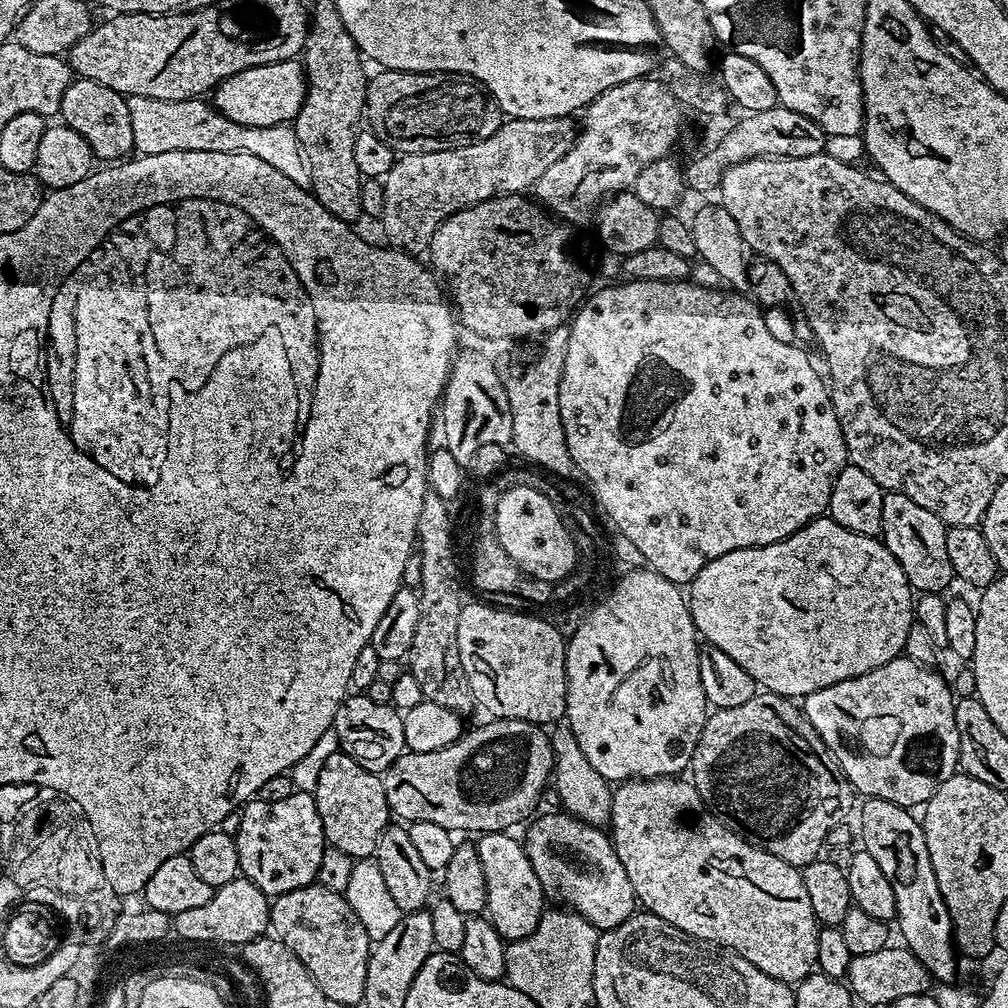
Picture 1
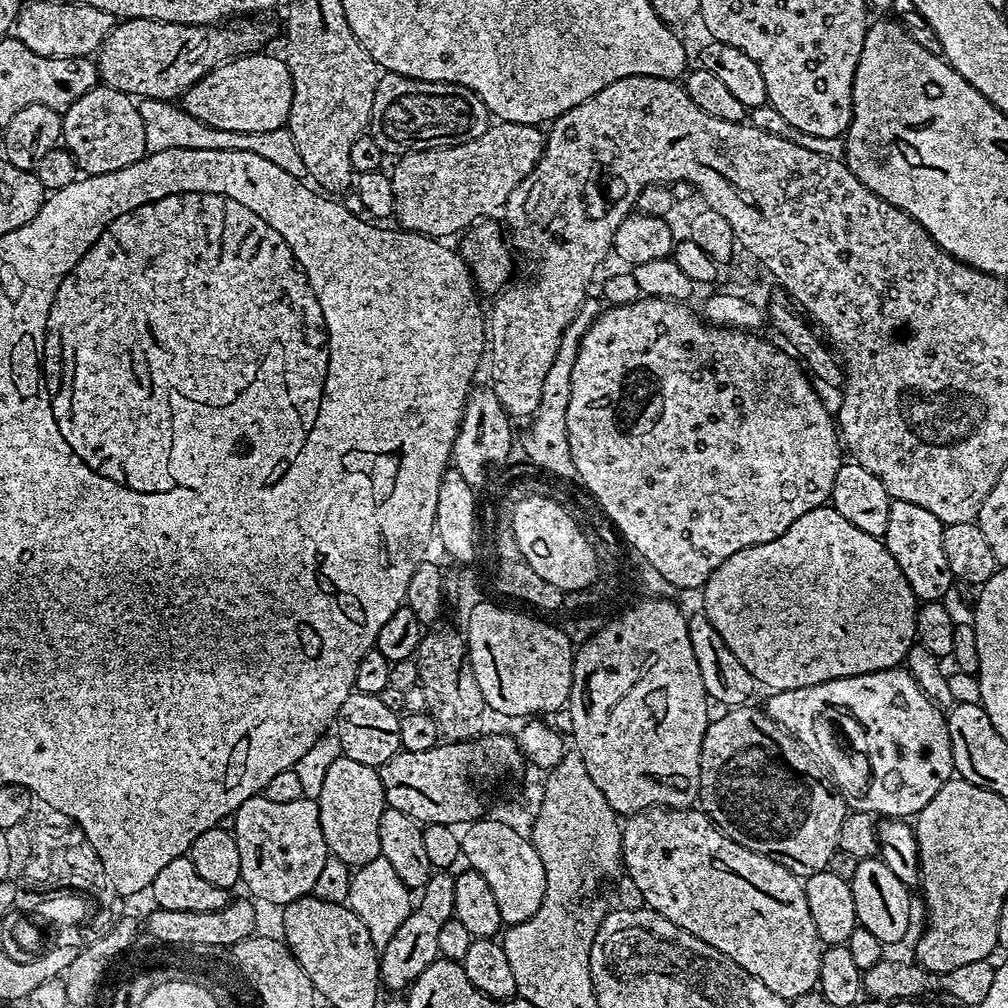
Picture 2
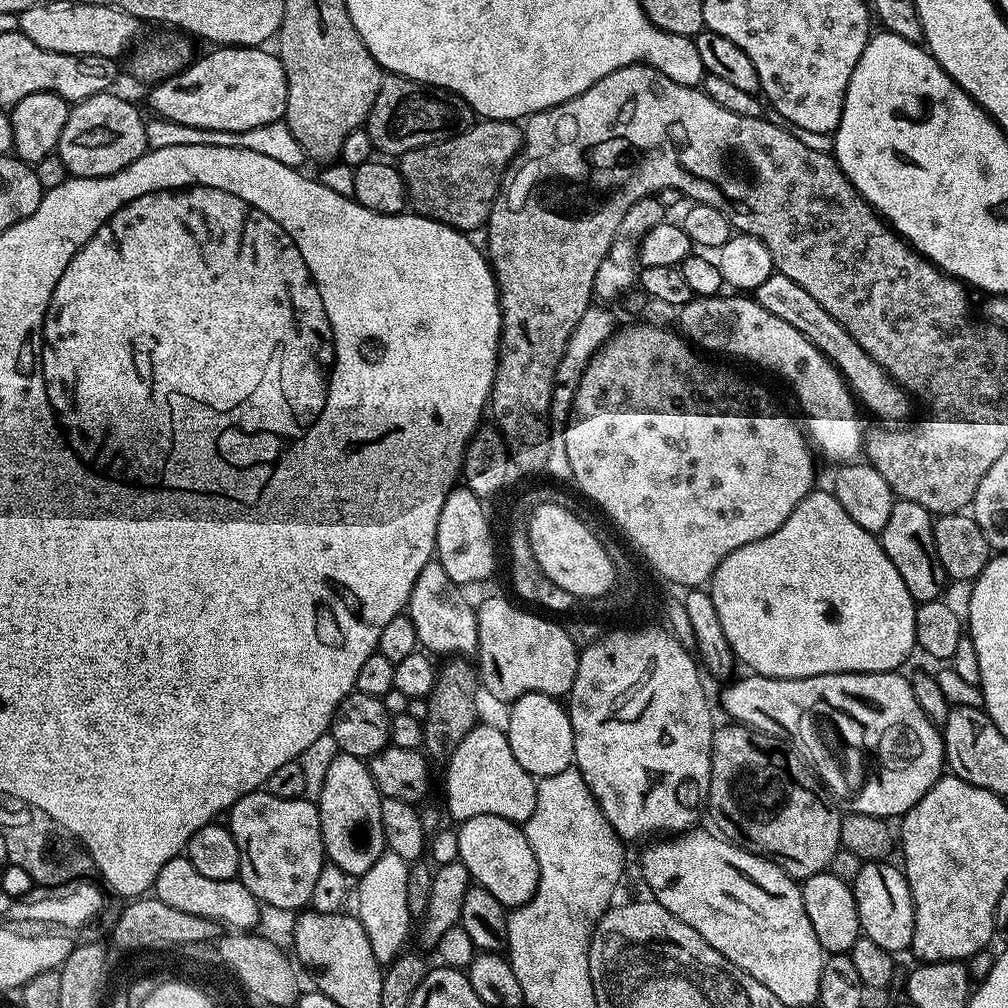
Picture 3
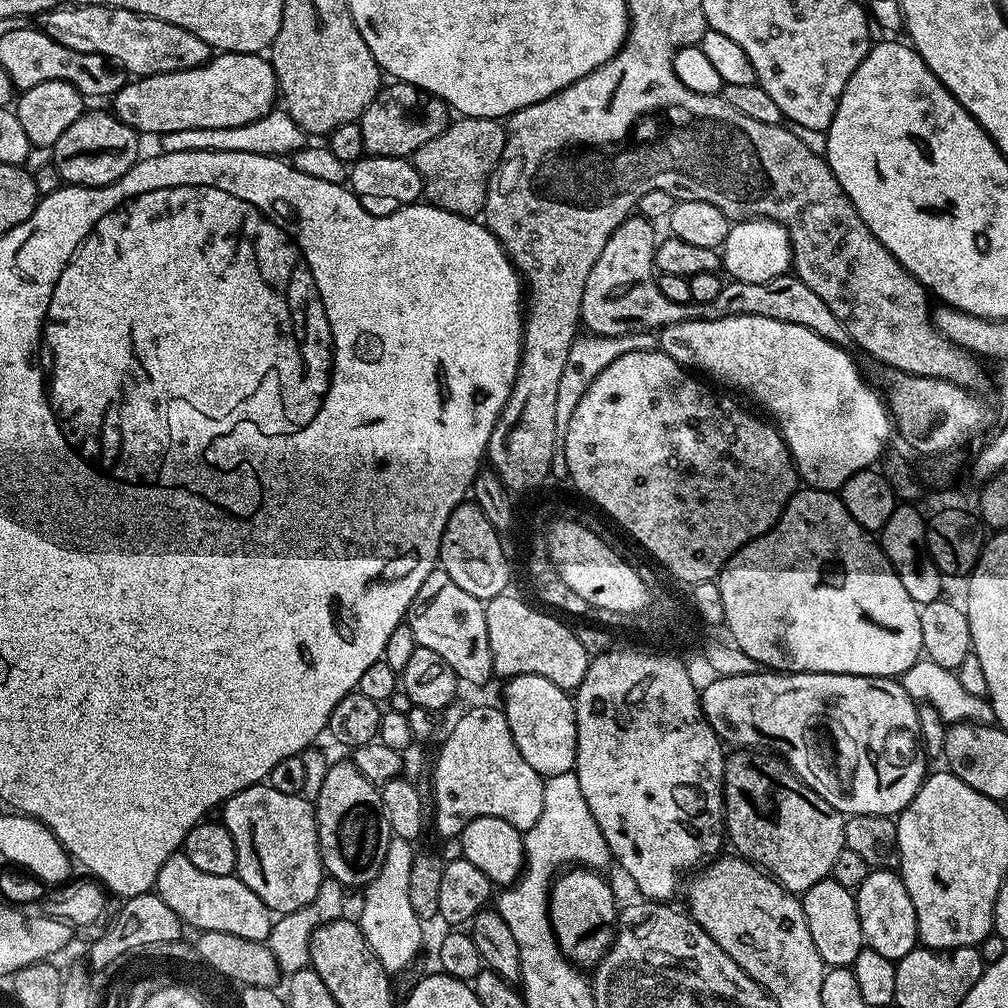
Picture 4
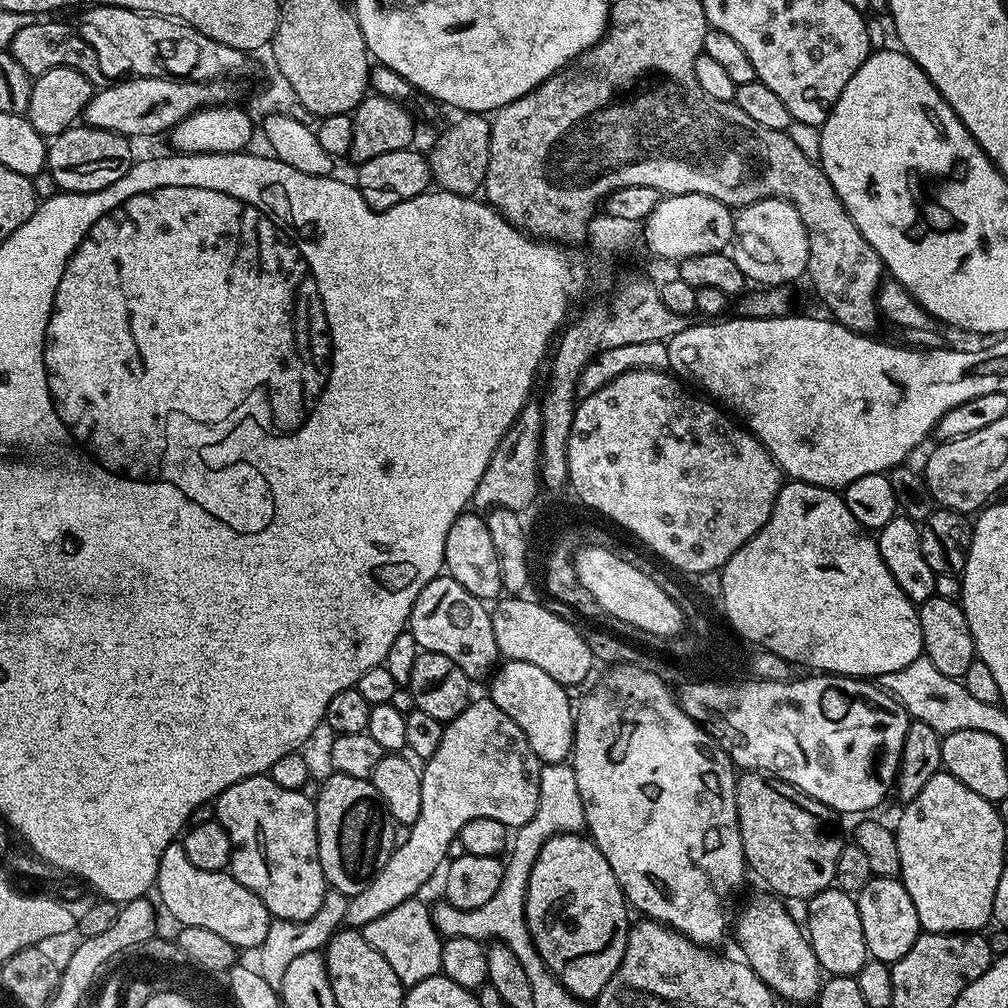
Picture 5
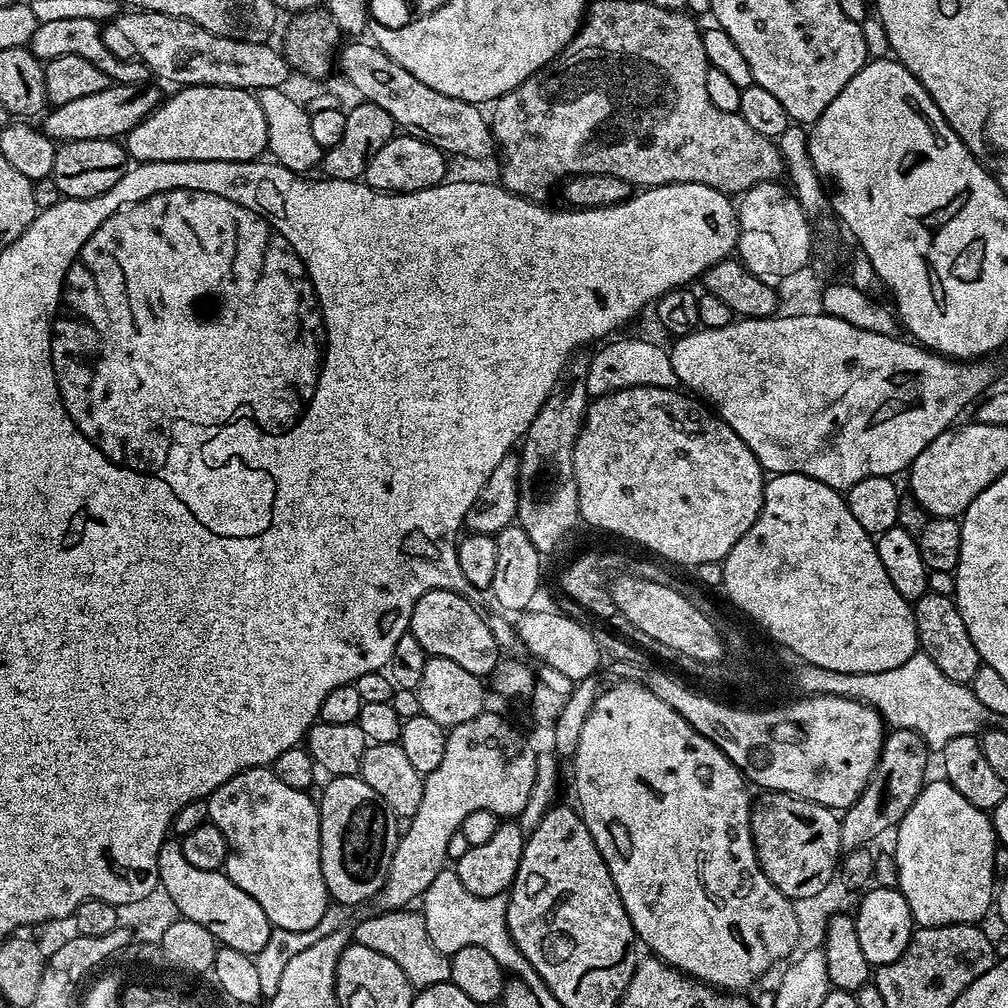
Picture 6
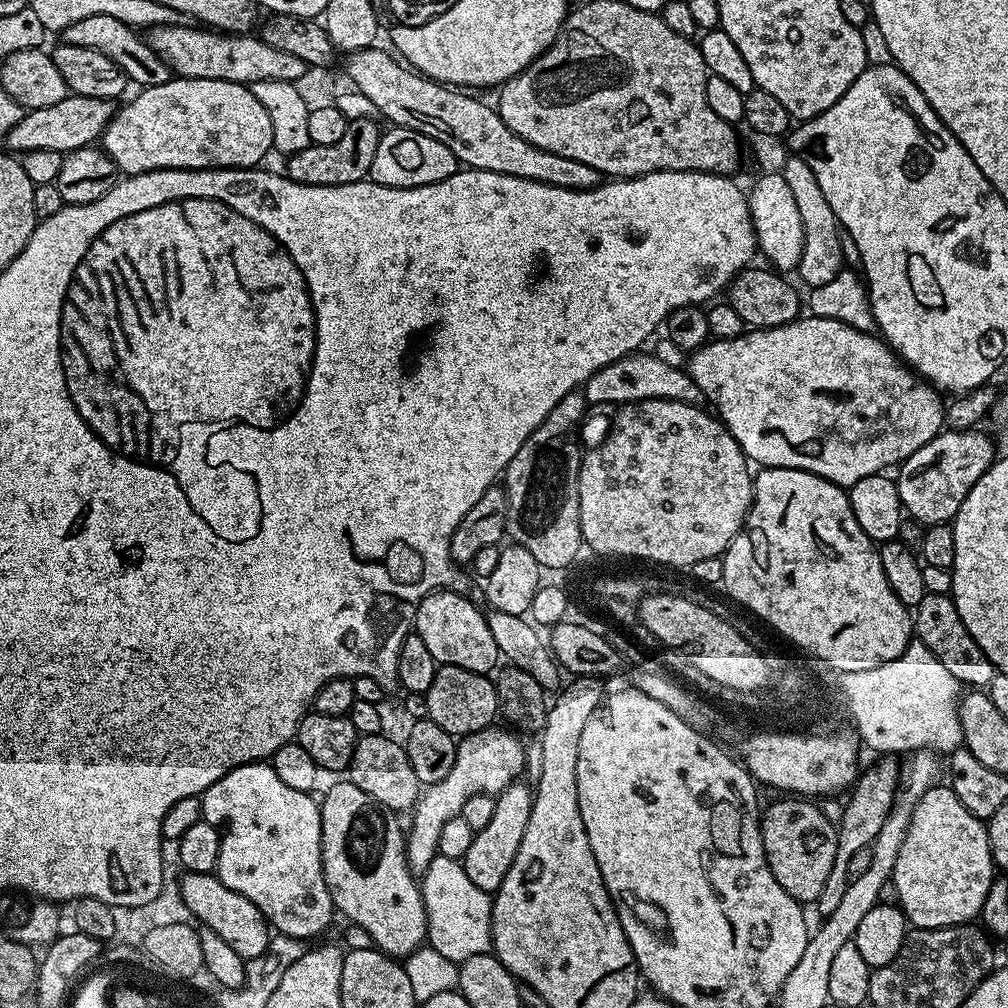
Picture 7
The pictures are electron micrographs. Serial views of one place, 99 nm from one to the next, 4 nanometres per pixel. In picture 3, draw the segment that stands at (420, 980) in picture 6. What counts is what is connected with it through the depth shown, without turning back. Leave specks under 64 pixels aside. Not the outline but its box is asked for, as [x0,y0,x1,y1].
[354,851,414,966]

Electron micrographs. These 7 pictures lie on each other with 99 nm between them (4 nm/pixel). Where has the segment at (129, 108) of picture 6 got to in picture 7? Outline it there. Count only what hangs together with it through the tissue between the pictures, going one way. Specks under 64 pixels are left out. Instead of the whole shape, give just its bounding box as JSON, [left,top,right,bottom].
[2,94,117,154]

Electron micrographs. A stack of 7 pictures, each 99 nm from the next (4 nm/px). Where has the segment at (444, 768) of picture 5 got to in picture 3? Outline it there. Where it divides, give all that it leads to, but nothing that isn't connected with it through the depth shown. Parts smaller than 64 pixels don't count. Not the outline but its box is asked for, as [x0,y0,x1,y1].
[442,723,538,826]

